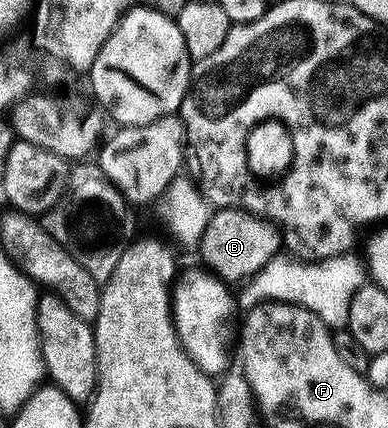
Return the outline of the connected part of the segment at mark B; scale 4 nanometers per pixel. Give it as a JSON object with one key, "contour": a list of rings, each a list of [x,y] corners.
{"contour":[[[217,209],[210,216],[205,234],[199,242],[204,268],[220,275],[226,282],[244,282],[253,277],[273,257],[282,252],[283,233],[273,221],[250,213],[247,209]]]}

